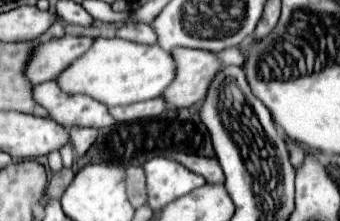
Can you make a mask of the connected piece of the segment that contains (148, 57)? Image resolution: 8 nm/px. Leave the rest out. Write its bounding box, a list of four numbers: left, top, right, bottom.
[54,37,176,107]

